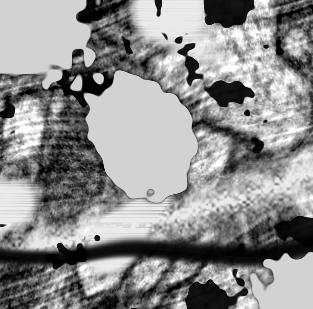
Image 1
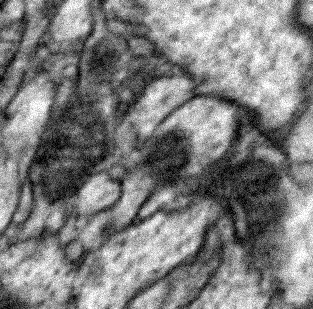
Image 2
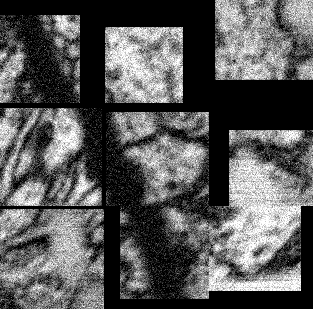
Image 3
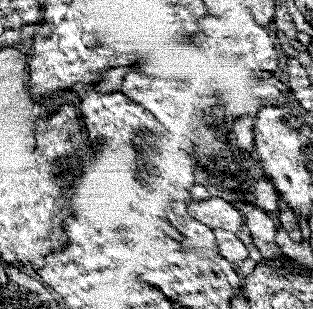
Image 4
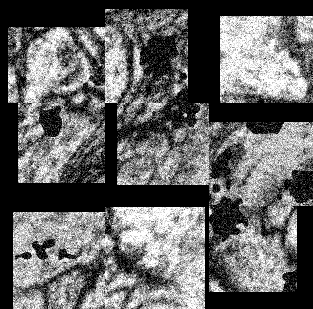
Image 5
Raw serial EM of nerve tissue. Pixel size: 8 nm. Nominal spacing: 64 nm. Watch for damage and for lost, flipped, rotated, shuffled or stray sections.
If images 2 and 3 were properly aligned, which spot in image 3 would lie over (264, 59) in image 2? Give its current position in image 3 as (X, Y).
(252, 50)

